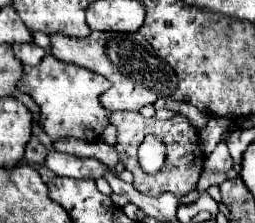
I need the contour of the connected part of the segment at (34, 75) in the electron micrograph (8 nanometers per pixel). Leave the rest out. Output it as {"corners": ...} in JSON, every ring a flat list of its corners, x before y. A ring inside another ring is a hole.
{"corners":[[47,54,39,66,25,66,23,78,17,82,17,88,29,94,41,112,41,126,45,134,55,140,77,138,77,140,97,140,105,126,109,124,109,110,99,102,99,96,111,86,111,82,87,68,59,62,55,56]]}

